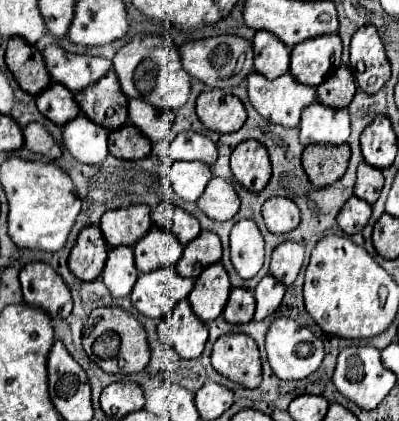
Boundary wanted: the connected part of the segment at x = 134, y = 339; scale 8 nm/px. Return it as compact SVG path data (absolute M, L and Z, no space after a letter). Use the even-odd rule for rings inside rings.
M95 308L89 316L89 320L85 322L83 326L83 348L85 352L91 350L91 344L105 332L117 332L119 338L121 338L121 348L119 348L119 354L111 360L97 360L99 368L109 372L109 374L135 374L135 372L141 372L147 362L149 362L149 344L147 344L147 334L143 330L143 326L139 324L139 320L135 316L131 316L129 312L121 310L121 308Z

